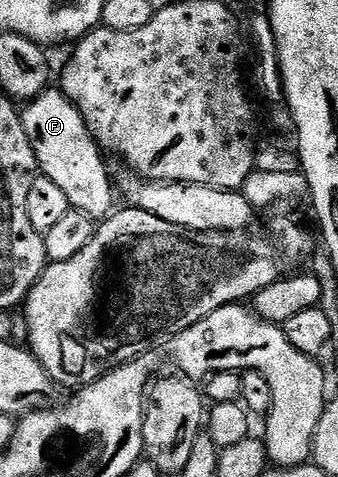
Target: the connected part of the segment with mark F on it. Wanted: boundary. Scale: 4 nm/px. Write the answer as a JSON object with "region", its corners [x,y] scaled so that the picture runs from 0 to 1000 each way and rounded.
{"region":[[[133,191],[68,222],[65,243],[115,361],[172,384],[210,436],[254,442],[254,451],[287,459],[322,453],[346,428],[349,405],[308,348],[311,323],[272,289],[222,216],[175,191]]]}

